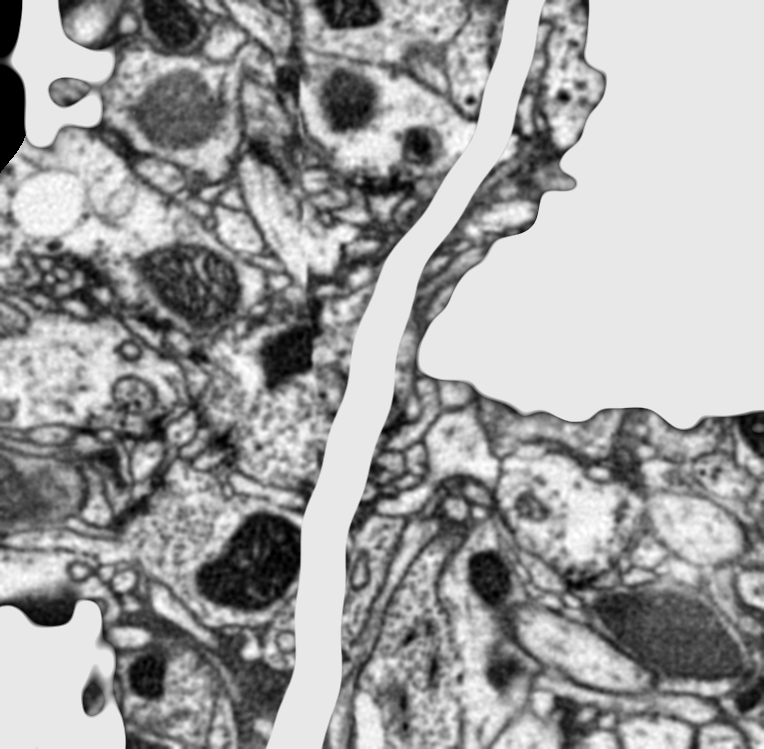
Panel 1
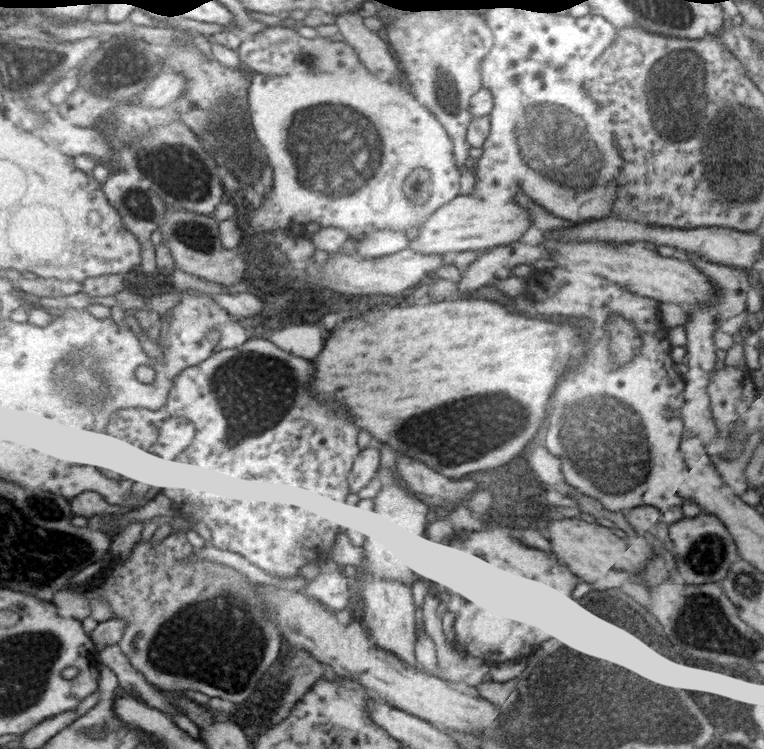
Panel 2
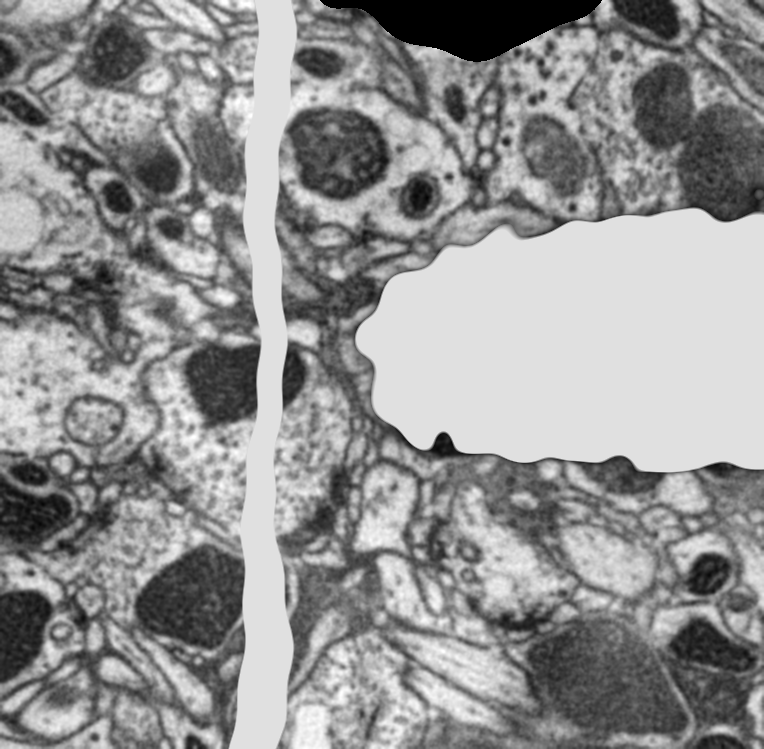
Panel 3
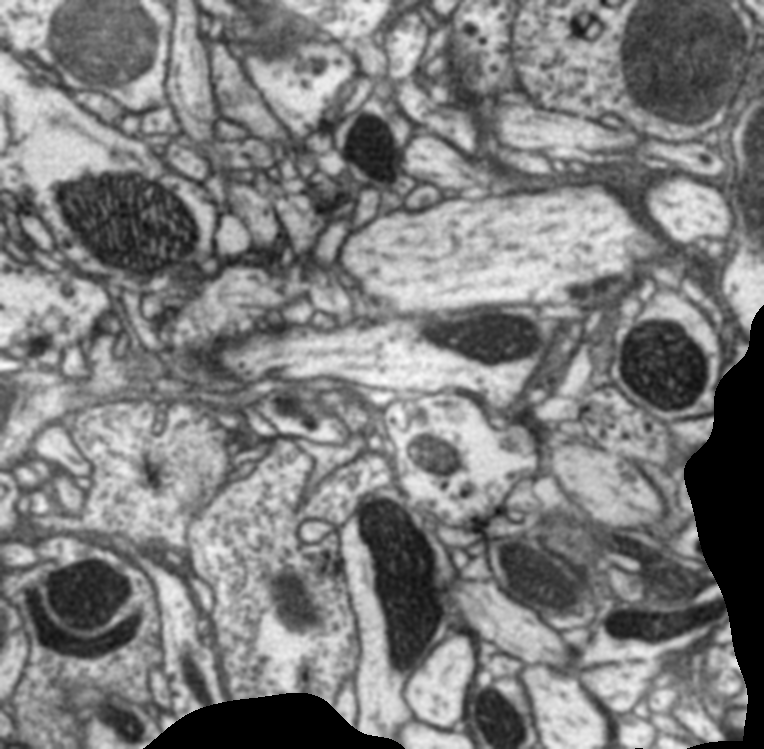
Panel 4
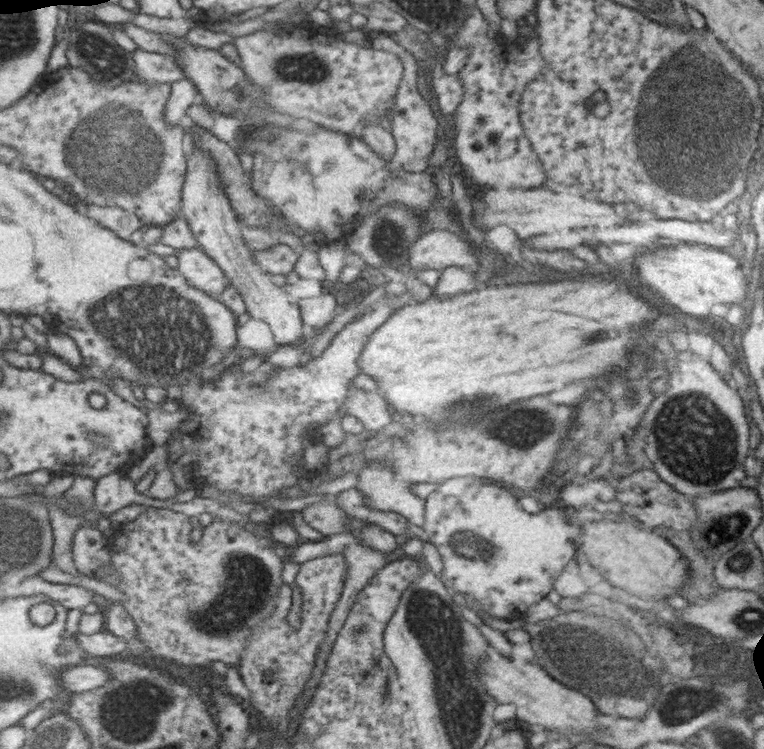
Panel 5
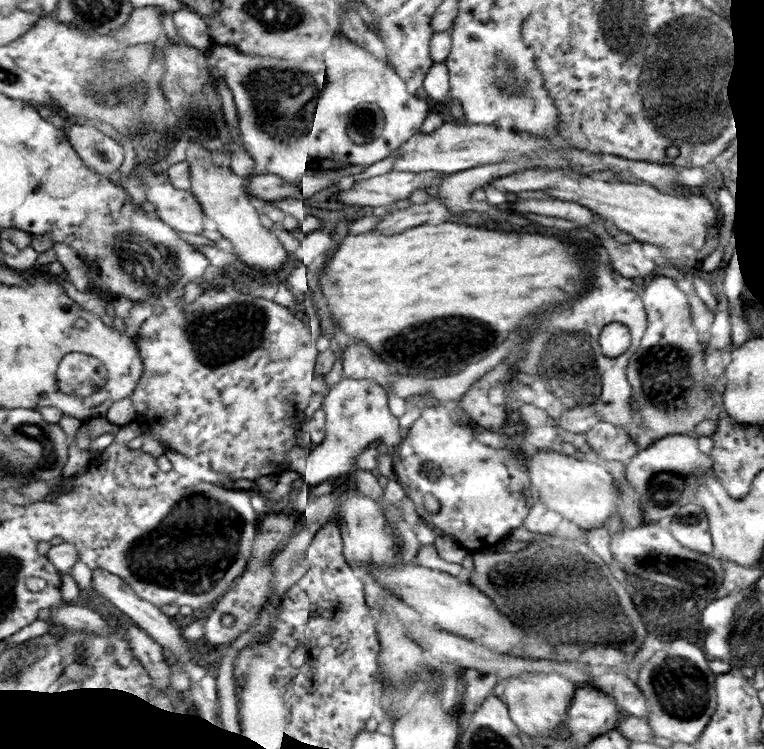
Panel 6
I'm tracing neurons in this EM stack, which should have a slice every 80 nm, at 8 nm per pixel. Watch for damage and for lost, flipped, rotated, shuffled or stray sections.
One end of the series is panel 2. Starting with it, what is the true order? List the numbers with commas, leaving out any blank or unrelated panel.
2, 3, 6, 1, 5, 4

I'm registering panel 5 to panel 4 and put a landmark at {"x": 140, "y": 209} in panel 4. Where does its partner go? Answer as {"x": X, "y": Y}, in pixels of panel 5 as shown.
{"x": 164, "y": 323}

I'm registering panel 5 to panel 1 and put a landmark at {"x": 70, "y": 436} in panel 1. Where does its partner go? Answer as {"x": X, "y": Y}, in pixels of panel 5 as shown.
{"x": 35, "y": 482}

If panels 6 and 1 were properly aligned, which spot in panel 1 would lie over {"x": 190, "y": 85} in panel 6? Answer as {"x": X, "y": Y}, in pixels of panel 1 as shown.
{"x": 254, "y": 109}

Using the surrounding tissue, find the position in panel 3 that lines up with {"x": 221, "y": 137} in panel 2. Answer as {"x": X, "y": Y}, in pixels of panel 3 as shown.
{"x": 194, "y": 133}

